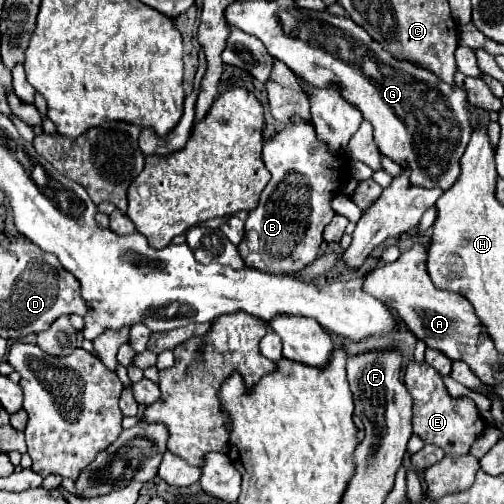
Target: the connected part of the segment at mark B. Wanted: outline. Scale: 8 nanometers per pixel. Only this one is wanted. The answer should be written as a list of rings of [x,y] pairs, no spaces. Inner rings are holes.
[[[294,118],[278,136],[264,144],[264,164],[272,178],[260,194],[256,210],[248,214],[246,236],[238,252],[246,266],[268,274],[298,272],[316,260],[322,244],[322,230],[332,220],[332,198],[350,178],[346,158],[332,156],[324,142],[316,138],[314,126]]]

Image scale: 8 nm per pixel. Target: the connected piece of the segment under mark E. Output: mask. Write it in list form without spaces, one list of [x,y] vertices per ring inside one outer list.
[[[414,360],[408,364],[408,370],[404,374],[404,384],[414,400],[414,408],[412,408],[412,428],[414,434],[418,434],[426,444],[434,444],[440,446],[446,454],[468,454],[472,442],[482,434],[484,430],[484,420],[478,416],[476,412],[476,404],[474,400],[468,400],[468,396],[460,396],[460,398],[452,398],[446,390],[446,386],[442,384],[440,374],[424,364],[416,364]]]

